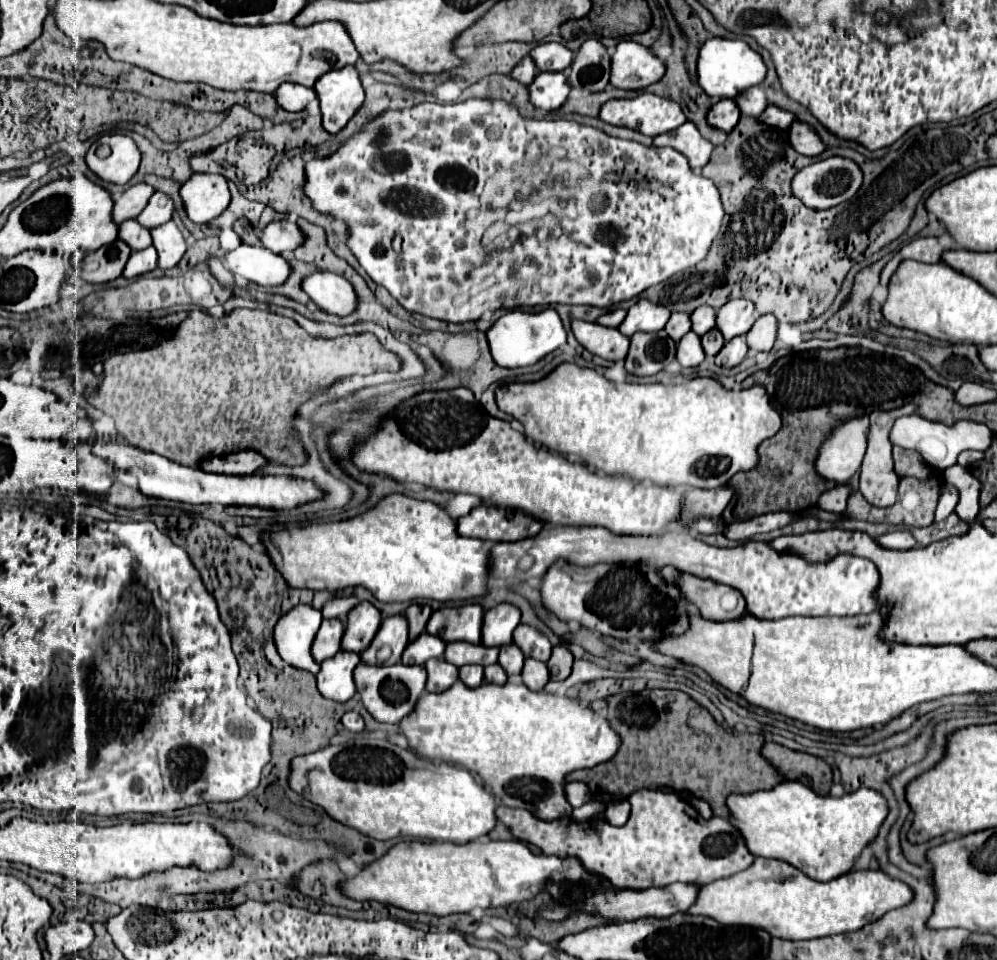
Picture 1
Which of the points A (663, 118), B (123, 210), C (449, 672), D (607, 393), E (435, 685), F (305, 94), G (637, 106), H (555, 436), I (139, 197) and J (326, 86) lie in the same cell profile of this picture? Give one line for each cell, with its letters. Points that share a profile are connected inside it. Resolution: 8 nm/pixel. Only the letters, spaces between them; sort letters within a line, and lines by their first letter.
A G
B I
C E
D H
F
J

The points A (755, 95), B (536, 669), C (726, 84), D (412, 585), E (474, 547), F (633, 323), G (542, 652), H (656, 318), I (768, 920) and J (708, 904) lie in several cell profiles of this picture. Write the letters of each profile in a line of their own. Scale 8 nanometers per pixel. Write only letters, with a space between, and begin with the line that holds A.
A
B
C
D E
F H
G
I J

